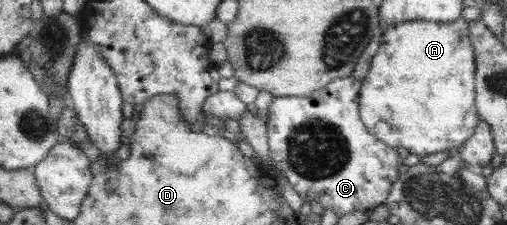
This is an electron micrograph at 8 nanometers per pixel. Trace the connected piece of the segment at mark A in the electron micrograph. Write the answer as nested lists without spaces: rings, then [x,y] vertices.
[[[461,18],[447,23],[403,21],[382,27],[377,36],[378,49],[367,74],[360,80],[356,99],[359,118],[371,136],[391,148],[401,146],[419,157],[447,152],[469,139],[480,120],[474,103],[475,57],[467,26]]]

